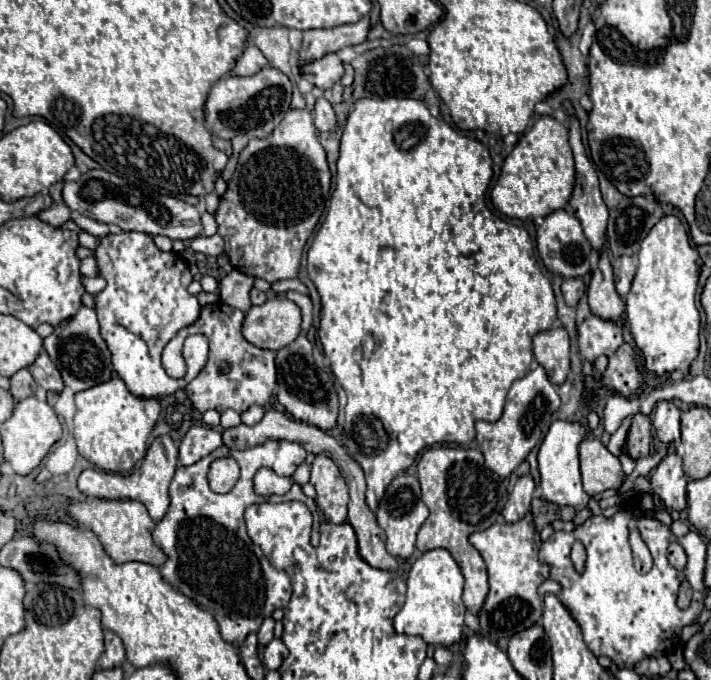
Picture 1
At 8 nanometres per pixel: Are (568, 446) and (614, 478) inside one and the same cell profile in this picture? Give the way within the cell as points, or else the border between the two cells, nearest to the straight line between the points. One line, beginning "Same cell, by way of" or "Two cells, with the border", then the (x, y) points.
Two cells, with the border (588, 436), (579, 445), (580, 472), (582, 473), (584, 490), (591, 497)

